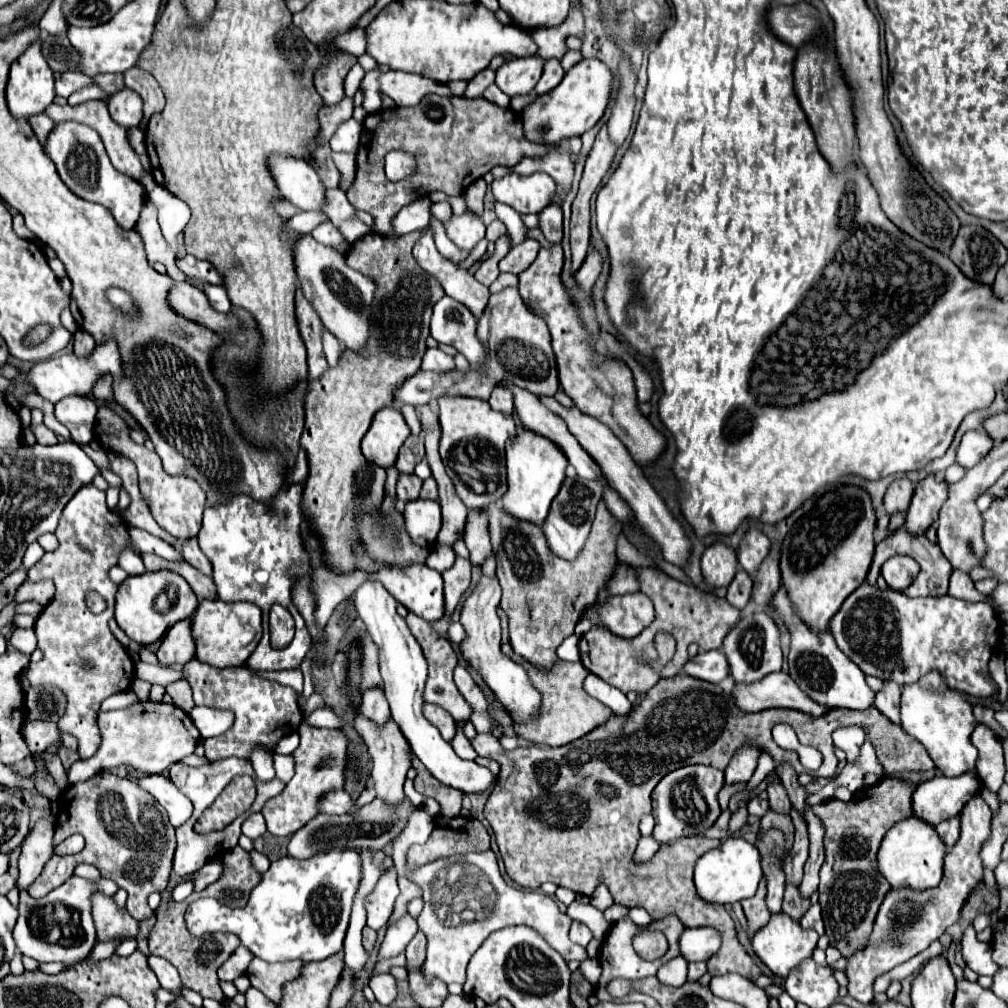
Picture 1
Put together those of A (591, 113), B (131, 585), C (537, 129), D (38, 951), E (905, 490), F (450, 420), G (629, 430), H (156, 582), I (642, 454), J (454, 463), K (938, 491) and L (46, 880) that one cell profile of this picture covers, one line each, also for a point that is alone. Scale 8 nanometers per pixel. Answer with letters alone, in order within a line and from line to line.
A C
B H
D
E
F J
G I
K
L

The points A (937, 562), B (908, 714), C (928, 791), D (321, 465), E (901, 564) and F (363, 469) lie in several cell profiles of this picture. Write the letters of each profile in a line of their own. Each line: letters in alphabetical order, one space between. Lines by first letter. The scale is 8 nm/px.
A
B
C
D F
E

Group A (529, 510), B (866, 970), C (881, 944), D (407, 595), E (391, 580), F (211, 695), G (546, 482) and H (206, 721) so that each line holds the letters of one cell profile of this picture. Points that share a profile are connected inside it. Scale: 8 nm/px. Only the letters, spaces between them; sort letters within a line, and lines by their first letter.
A G
B C
D E
F
H

